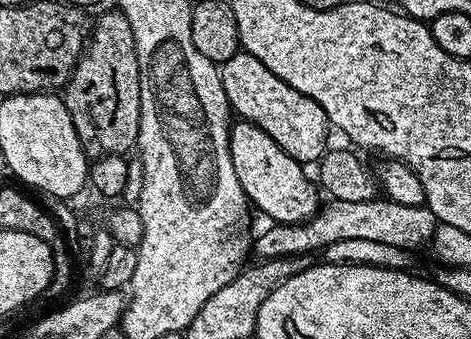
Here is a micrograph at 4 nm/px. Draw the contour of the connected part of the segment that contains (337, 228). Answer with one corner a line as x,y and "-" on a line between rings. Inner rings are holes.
383,196
371,201
330,199
307,221
300,223
274,223
253,242
257,258
289,257
297,254
312,255
322,251
329,244
341,240
364,239
415,250
417,246
428,245
437,227
437,221
428,206
399,204
-
316,251
316,252
315,252

